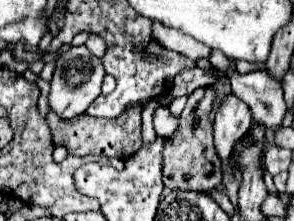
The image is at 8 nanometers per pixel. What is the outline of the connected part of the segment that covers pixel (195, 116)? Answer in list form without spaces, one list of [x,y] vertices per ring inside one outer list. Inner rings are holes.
[[[198,88],[190,94],[184,112],[180,114],[180,128],[172,140],[166,140],[164,146],[164,186],[170,190],[196,190],[210,192],[222,182],[222,162],[214,150],[212,126],[208,122],[208,114],[214,104],[214,90]]]

